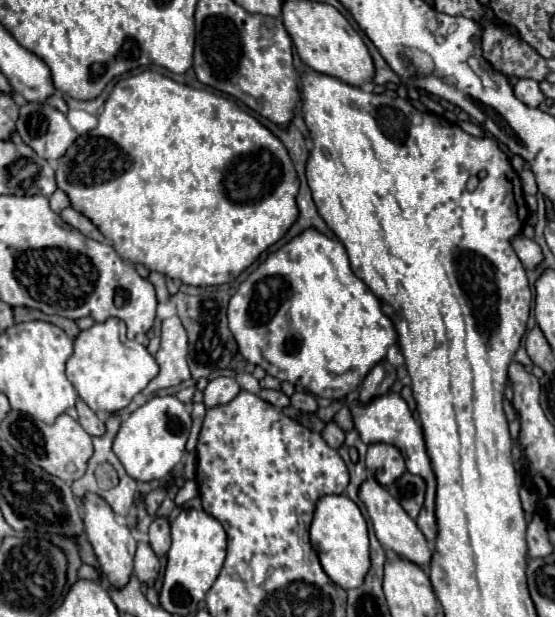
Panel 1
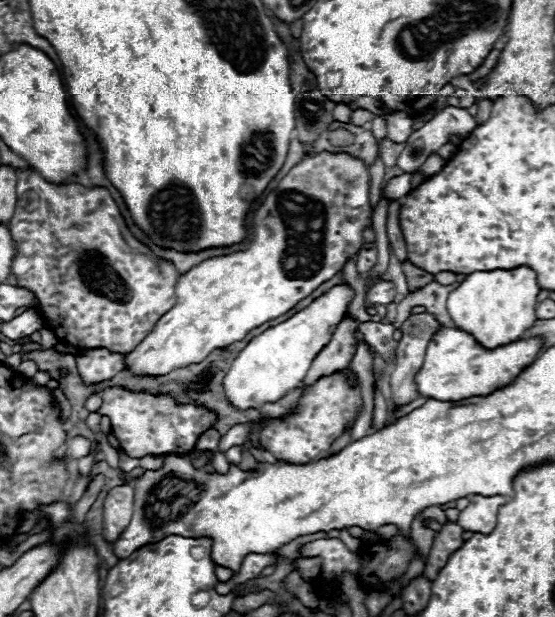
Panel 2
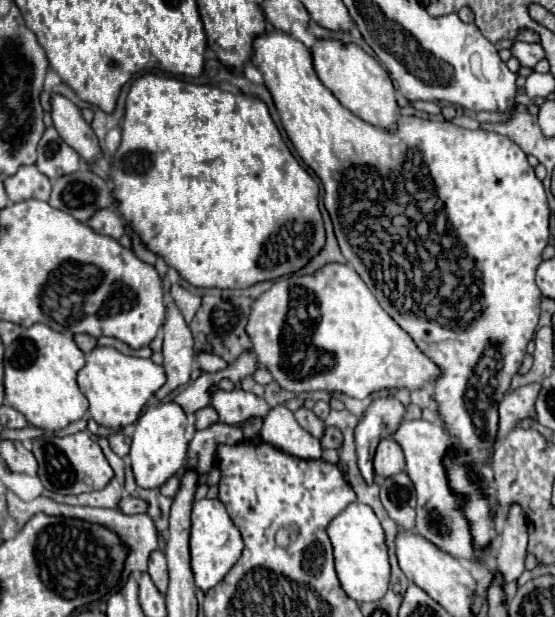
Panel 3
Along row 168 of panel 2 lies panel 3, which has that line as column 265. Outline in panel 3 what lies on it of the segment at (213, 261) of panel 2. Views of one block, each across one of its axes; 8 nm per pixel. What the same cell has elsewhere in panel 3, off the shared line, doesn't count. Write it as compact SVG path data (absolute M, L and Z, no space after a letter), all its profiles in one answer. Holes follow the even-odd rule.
M328 262L308 276L290 274L278 278L270 290L266 290L260 298L252 302L246 334L250 336L252 352L256 344L256 356L260 366L264 366L284 390L290 390L294 394L324 390L340 392L352 398L368 398L372 392L386 388L418 390L422 386L432 384L434 378L440 374L438 366L414 344L408 332L404 332L382 310L374 294L362 282L356 270L352 270L352 266L348 264Z

